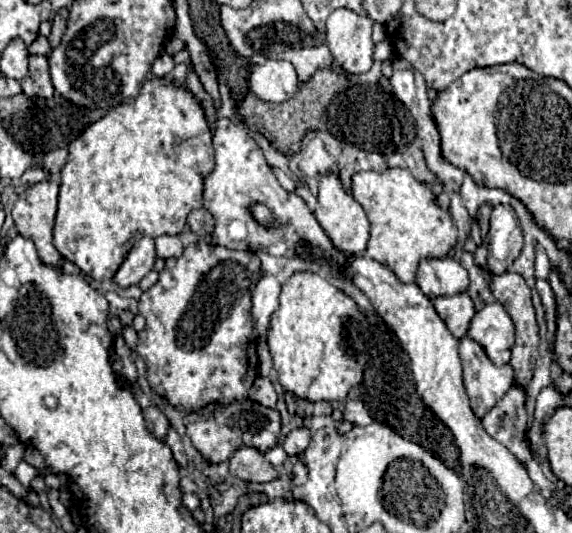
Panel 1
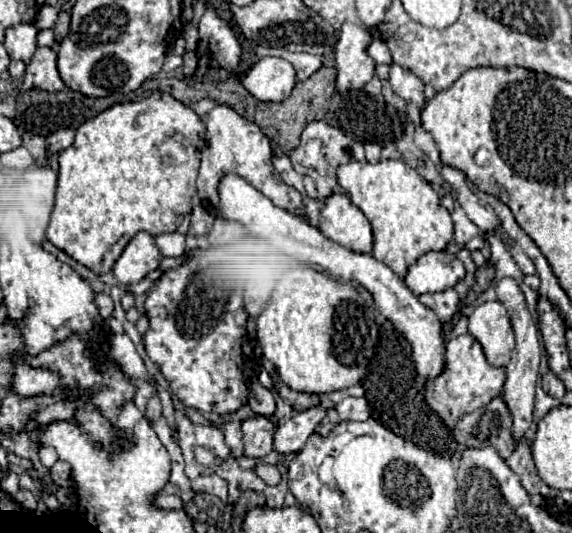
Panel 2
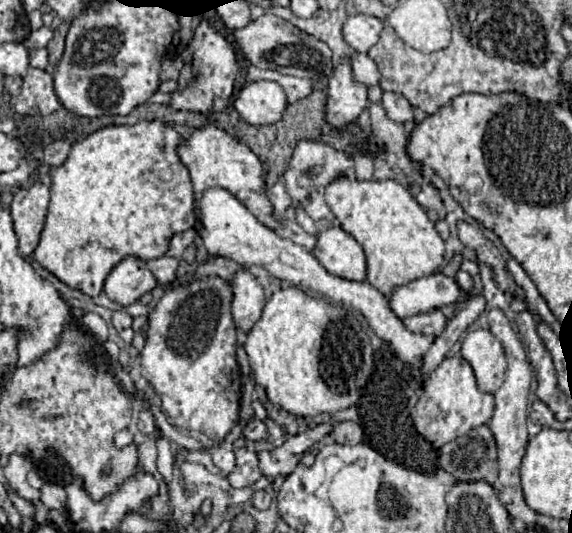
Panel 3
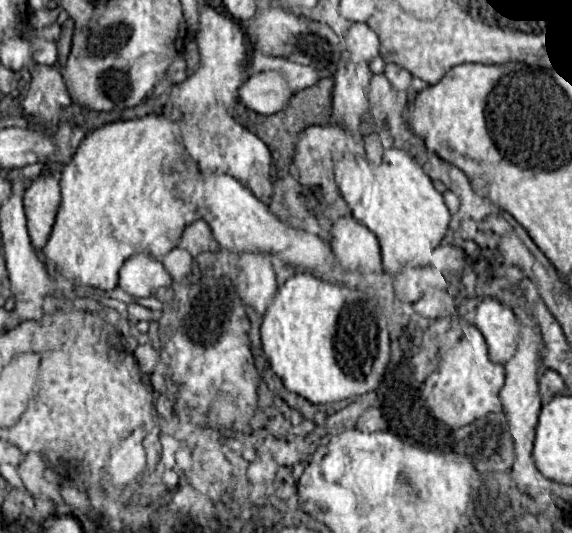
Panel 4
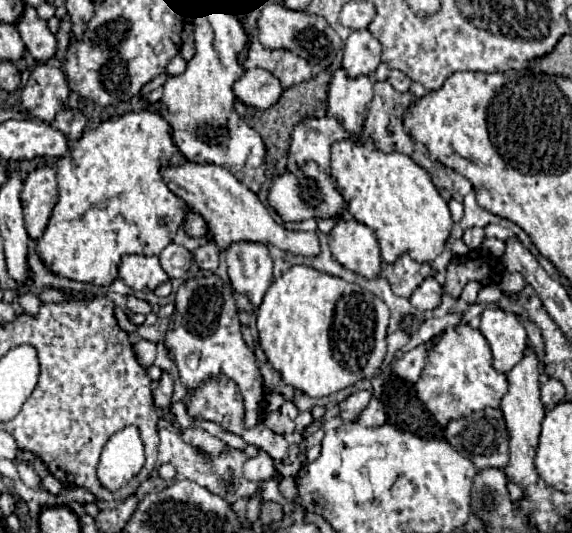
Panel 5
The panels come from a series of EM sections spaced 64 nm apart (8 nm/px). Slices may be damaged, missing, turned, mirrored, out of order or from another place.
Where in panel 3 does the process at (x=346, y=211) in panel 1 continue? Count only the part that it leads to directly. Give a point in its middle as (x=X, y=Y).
(x=336, y=250)

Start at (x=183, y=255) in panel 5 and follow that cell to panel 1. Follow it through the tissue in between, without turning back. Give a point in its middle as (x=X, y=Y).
(x=167, y=247)

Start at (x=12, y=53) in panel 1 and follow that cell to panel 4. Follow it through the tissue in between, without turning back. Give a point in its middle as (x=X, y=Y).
(x=15, y=53)

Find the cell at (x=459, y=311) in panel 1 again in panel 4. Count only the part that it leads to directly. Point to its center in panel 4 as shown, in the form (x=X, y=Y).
(x=439, y=305)

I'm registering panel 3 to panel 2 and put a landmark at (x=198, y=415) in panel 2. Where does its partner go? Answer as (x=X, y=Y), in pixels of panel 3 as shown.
(x=188, y=437)

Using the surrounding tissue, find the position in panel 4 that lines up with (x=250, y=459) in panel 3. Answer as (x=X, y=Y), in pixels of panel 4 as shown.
(x=269, y=448)

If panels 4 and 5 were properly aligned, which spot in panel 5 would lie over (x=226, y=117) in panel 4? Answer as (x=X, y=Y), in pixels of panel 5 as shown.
(x=223, y=110)

